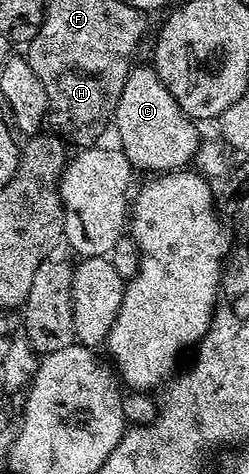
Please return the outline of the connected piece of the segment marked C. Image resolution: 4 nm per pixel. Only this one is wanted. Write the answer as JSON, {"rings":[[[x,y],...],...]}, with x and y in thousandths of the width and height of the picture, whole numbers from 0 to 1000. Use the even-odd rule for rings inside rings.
{"rings":[[[538,139],[506,154],[498,190],[482,190],[482,215],[466,215],[450,247],[450,270],[474,276],[482,314],[558,365],[663,367],[743,357],[783,335],[803,306],[799,264],[739,241],[602,139]]]}

